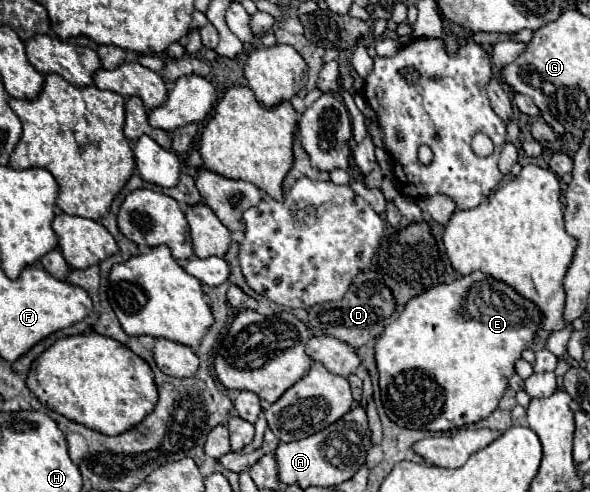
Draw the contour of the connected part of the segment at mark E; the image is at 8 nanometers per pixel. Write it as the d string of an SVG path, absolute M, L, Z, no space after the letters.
M482 272L460 276L450 284L440 284L414 296L398 318L386 326L374 346L382 404L388 418L404 428L430 432L444 432L484 420L498 408L508 382L514 376L514 364L522 356L522 350L532 346L540 324L542 312L536 304L524 300L524 296L502 280L494 280Z

